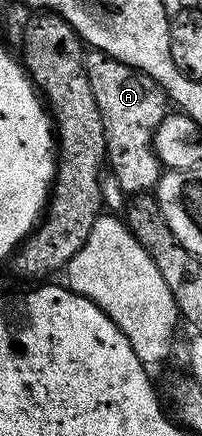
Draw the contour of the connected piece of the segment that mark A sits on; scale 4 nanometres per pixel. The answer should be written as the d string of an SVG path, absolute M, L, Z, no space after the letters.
M87 50L84 55L88 85L92 85L92 97L96 97L96 105L100 109L100 117L104 125L106 138L105 162L112 170L112 178L122 186L123 192L142 193L153 188L158 182L160 162L154 152L154 134L157 127L168 114L168 100L162 91L162 86L144 72L137 71L132 65L124 61L116 61L116 57L106 55L103 51Z

